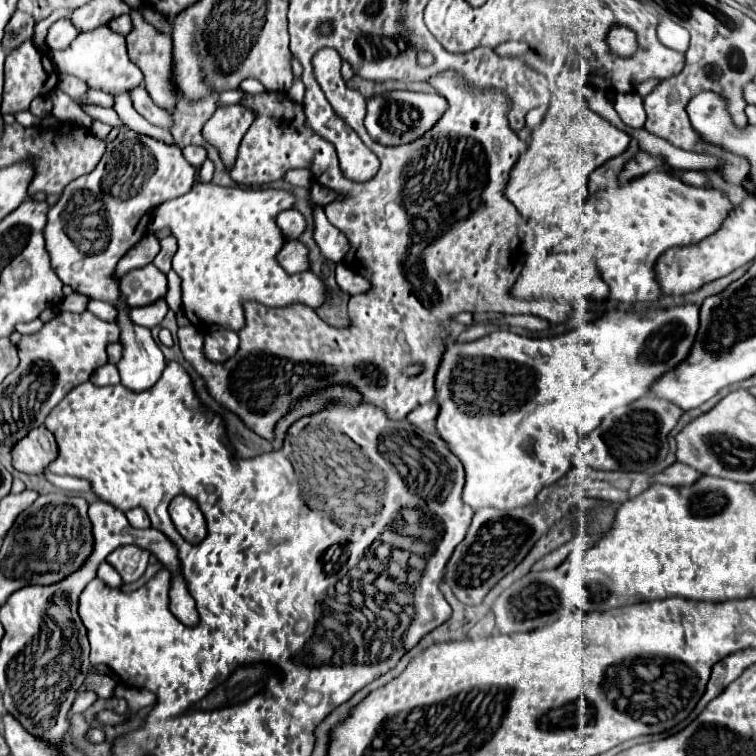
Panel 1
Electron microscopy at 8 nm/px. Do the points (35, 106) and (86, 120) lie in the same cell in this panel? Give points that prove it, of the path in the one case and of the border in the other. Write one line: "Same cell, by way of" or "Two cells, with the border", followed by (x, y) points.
Two cells, with the border (49, 96), (54, 103), (54, 109), (51, 115)

